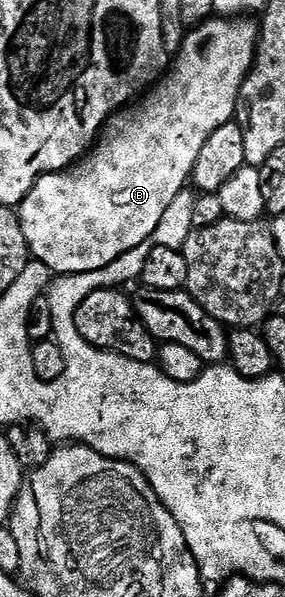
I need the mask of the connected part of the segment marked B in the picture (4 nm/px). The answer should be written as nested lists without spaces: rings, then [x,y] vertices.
[[[213,16],[200,26],[191,27],[185,33],[180,51],[174,56],[174,61],[167,73],[135,105],[131,108],[121,109],[104,123],[104,129],[99,135],[98,141],[79,162],[69,166],[67,170],[59,170],[56,174],[43,174],[37,180],[34,188],[30,188],[30,192],[18,207],[22,232],[26,236],[26,244],[31,257],[35,261],[46,264],[49,271],[56,276],[85,274],[94,272],[98,268],[106,268],[106,264],[118,260],[118,256],[130,252],[130,248],[138,248],[144,244],[146,236],[150,236],[150,232],[154,232],[154,228],[158,228],[158,220],[162,220],[166,208],[170,208],[170,200],[174,200],[174,196],[178,196],[178,192],[189,185],[192,169],[198,160],[198,152],[202,152],[202,144],[206,144],[206,140],[210,140],[210,132],[214,132],[214,128],[222,128],[222,124],[233,121],[236,107],[240,101],[240,89],[250,72],[253,60],[256,59],[258,26],[255,21],[252,23],[252,20],[248,16]]]

